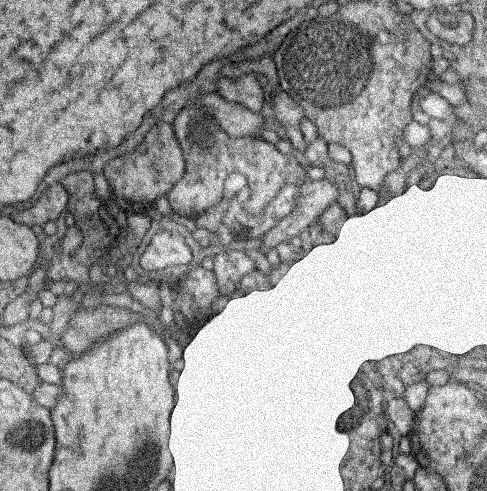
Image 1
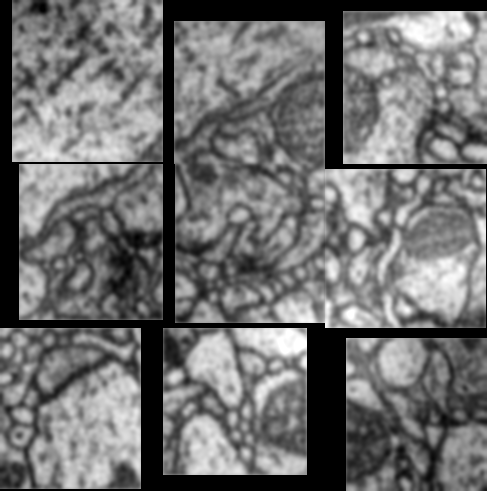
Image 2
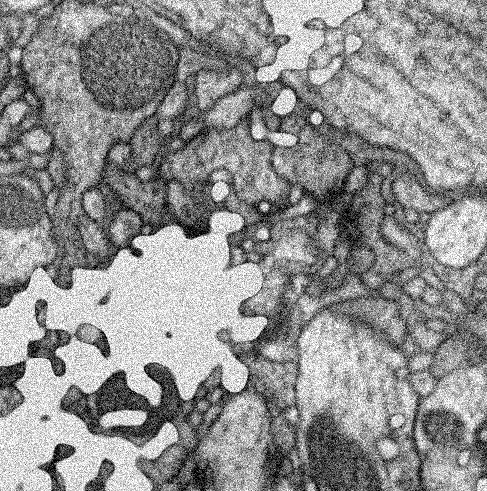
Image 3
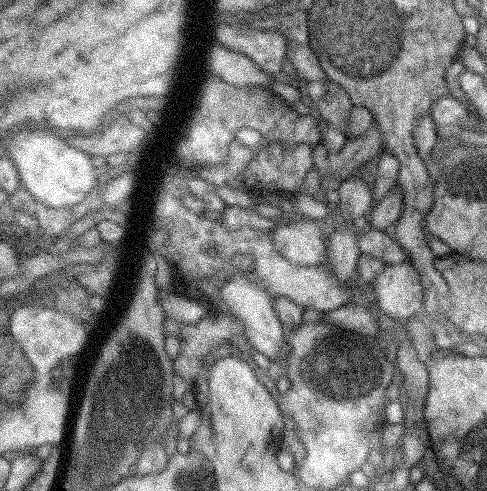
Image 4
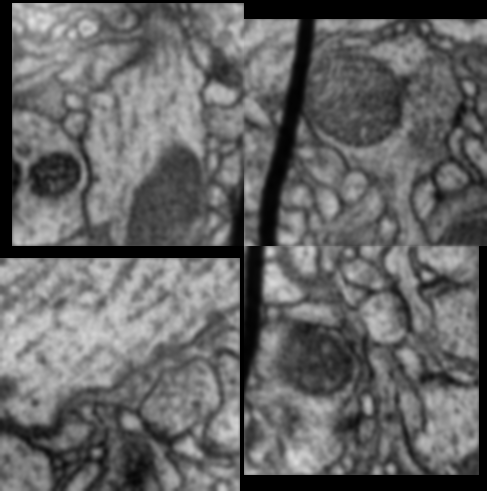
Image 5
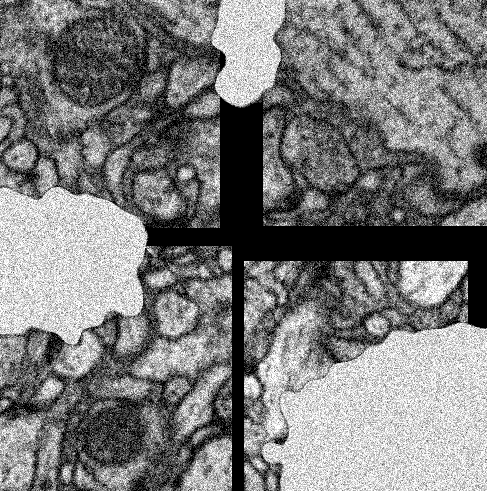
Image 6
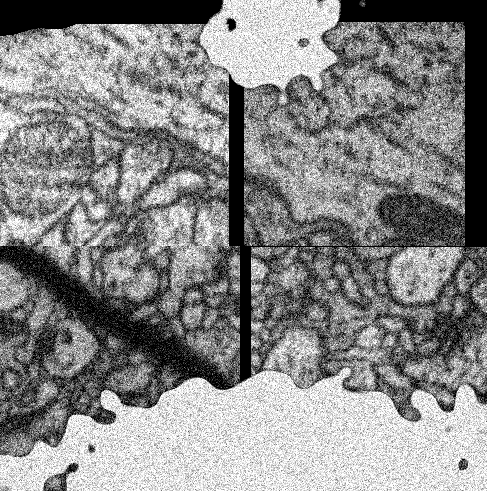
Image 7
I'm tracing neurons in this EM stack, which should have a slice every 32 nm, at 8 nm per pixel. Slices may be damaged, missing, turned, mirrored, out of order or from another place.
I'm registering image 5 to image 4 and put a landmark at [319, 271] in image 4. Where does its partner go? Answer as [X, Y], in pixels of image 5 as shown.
[281, 265]

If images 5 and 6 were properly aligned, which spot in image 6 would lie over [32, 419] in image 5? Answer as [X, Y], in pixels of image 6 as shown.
[458, 186]

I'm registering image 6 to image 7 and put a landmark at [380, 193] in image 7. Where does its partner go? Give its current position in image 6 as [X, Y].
[475, 136]

